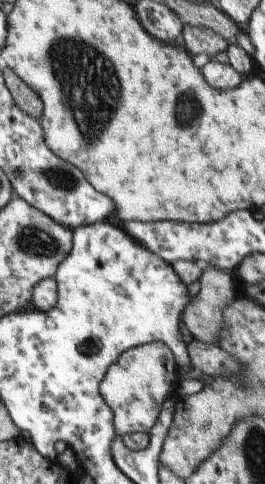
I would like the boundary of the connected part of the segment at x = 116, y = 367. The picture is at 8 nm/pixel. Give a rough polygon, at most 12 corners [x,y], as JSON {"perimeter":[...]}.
{"perimeter":[[124,351],[100,394],[116,433],[149,434],[179,379],[174,351]]}

